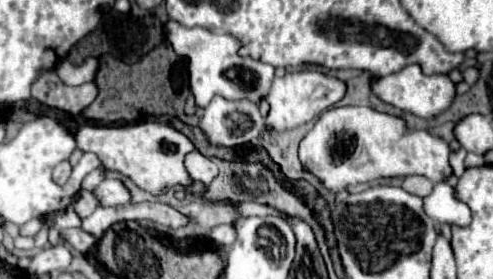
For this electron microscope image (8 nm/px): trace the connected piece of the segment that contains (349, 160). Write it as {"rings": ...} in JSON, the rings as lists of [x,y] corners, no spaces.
{"rings":[[[332,107],[318,117],[316,125],[302,139],[300,161],[304,169],[314,173],[332,193],[376,177],[424,175],[434,183],[446,181],[452,175],[448,143],[426,131],[414,131],[404,137],[404,129],[406,125],[400,117],[378,113],[368,107]]]}

